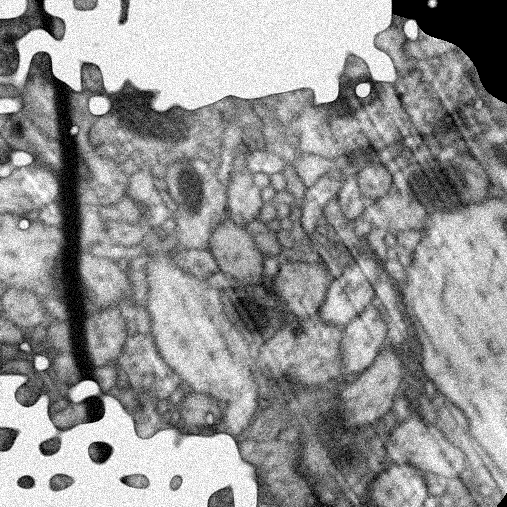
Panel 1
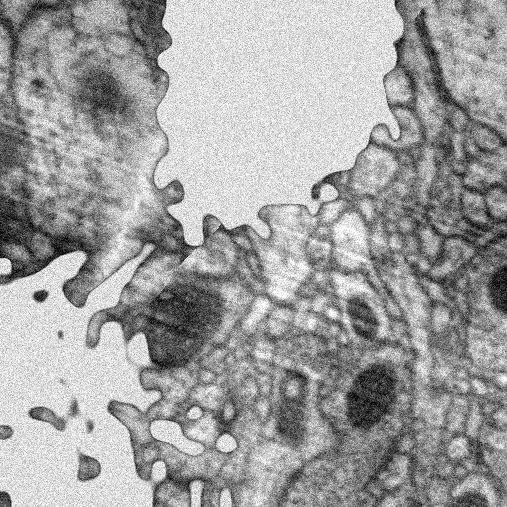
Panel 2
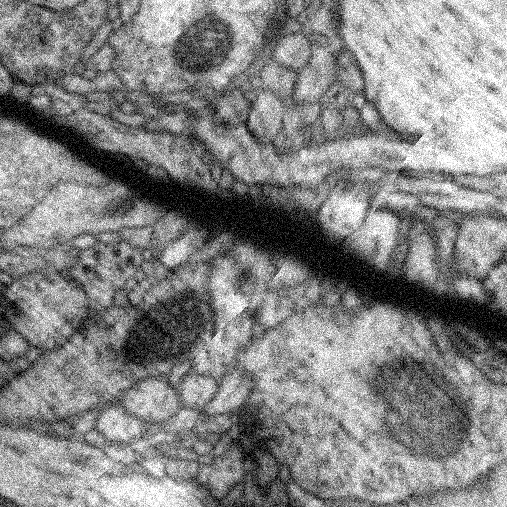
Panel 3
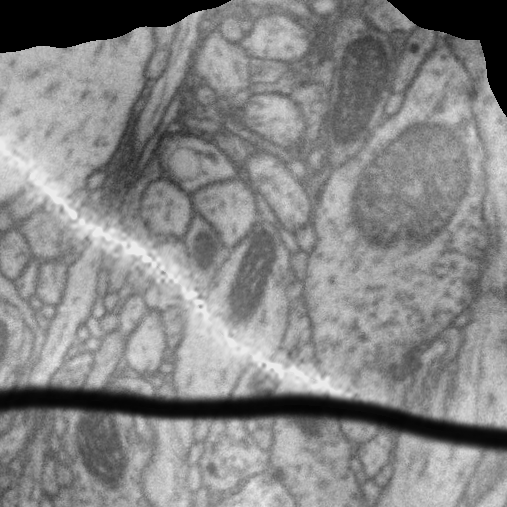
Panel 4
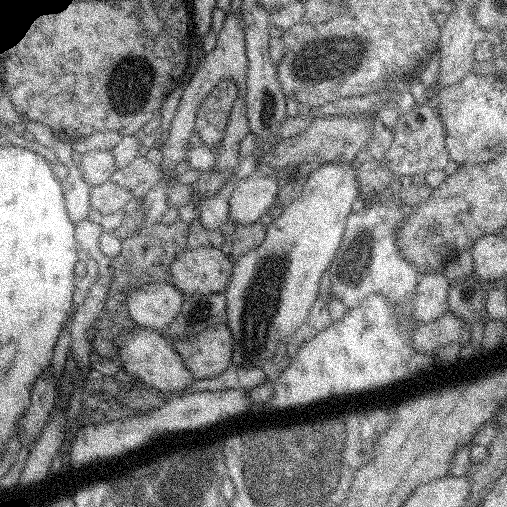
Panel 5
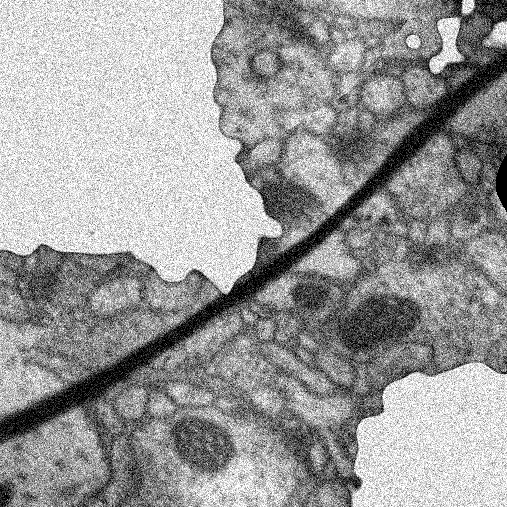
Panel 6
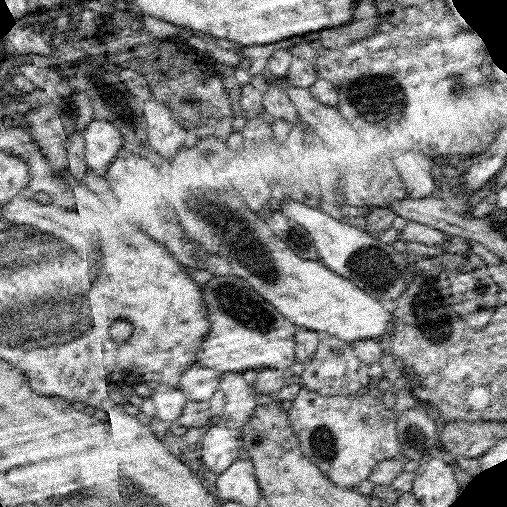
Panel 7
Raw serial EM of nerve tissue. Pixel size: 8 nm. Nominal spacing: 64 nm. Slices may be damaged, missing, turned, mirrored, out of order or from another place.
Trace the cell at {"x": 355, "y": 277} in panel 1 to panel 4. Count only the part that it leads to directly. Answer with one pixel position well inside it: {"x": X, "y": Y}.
{"x": 164, "y": 206}

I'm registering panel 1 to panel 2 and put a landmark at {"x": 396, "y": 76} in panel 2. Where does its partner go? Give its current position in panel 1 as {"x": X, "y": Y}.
{"x": 373, "y": 345}

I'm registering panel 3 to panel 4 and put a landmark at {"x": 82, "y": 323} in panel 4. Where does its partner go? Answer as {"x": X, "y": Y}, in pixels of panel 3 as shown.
{"x": 229, "y": 169}

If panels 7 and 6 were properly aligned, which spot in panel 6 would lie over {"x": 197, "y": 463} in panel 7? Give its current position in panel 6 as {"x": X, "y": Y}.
{"x": 379, "y": 67}

